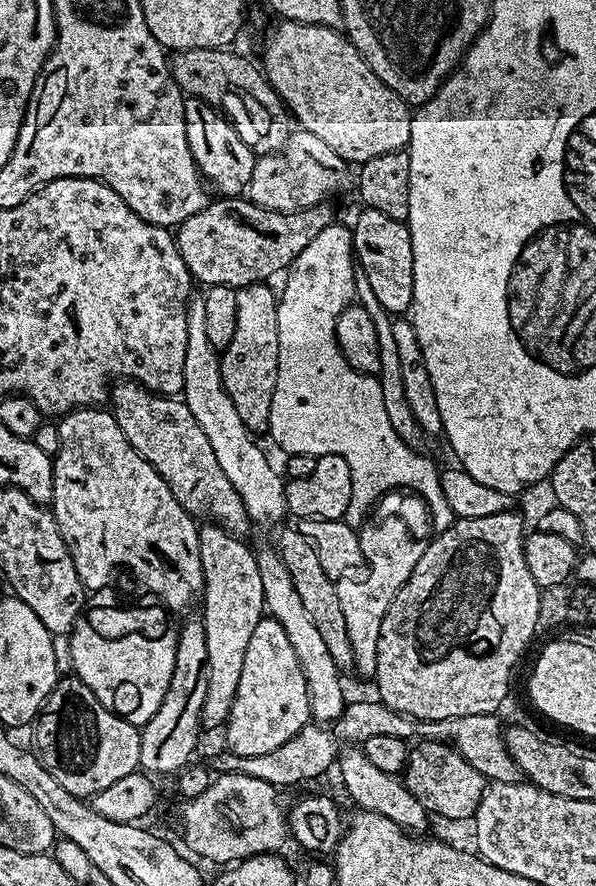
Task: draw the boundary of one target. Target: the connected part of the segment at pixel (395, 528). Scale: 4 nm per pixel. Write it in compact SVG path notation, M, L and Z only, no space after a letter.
M396 516L385 520L373 519L359 529L360 545L364 555L364 564L368 573L364 580L341 578L336 581L338 602L342 605L342 614L346 614L346 631L350 634L350 647L354 650L354 668L368 678L375 677L378 662L378 634L382 630L382 618L398 590L410 578L418 558L422 558L424 544Z

